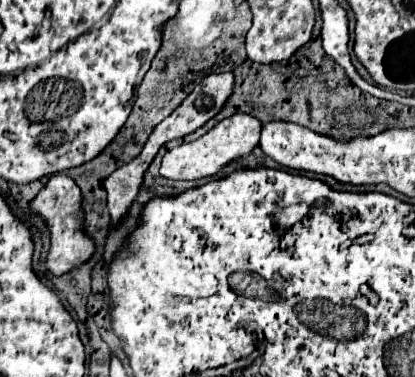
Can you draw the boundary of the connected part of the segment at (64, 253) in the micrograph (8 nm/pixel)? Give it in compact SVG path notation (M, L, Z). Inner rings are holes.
M54 174L46 182L46 186L36 194L36 198L30 202L30 210L40 214L48 226L50 250L46 256L46 270L50 270L56 276L68 272L76 264L86 262L94 252L94 244L82 232L80 200L82 200L80 188L76 186L76 182L72 178L64 176L64 174Z

